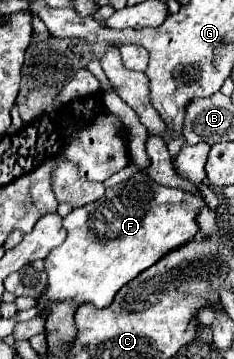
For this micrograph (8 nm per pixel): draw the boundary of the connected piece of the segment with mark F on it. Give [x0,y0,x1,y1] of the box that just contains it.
[36,173,202,319]

